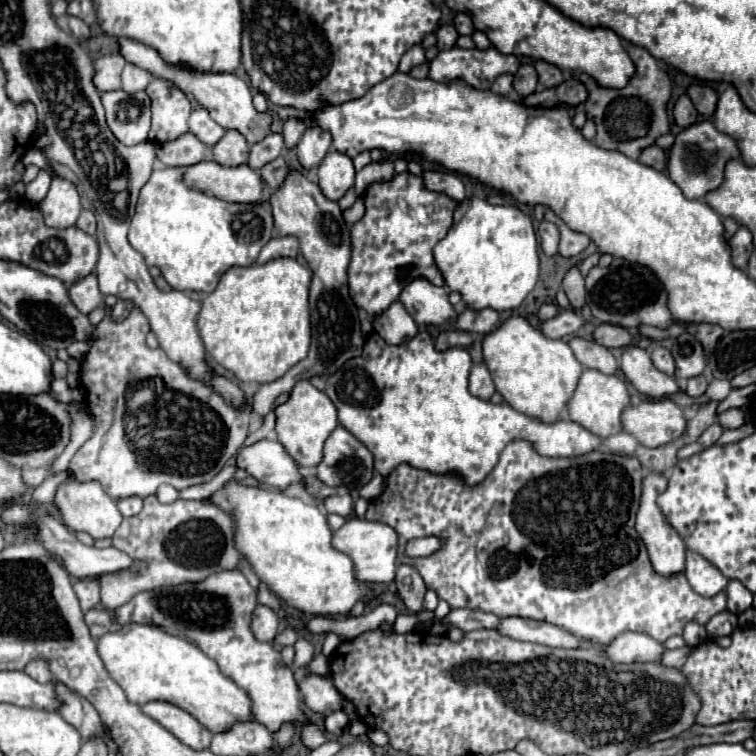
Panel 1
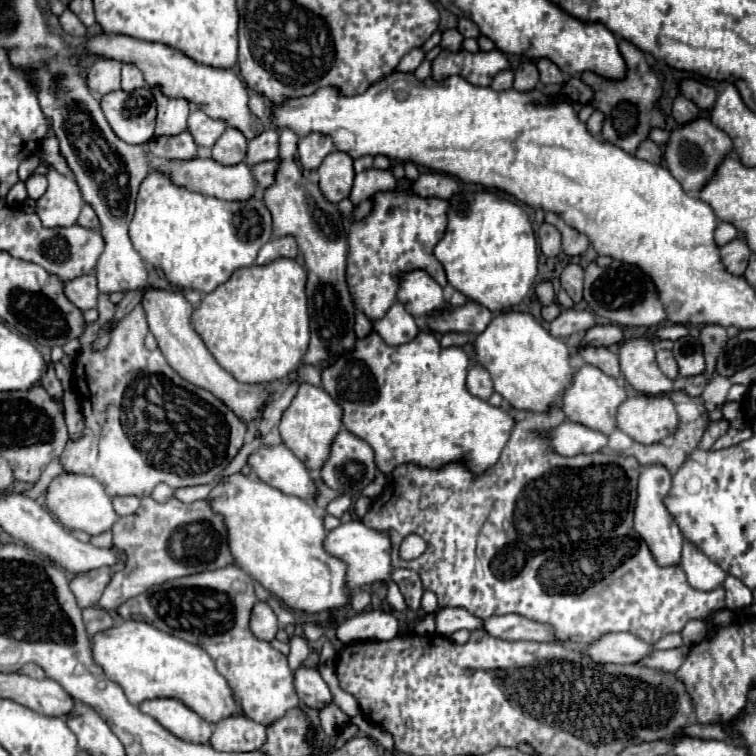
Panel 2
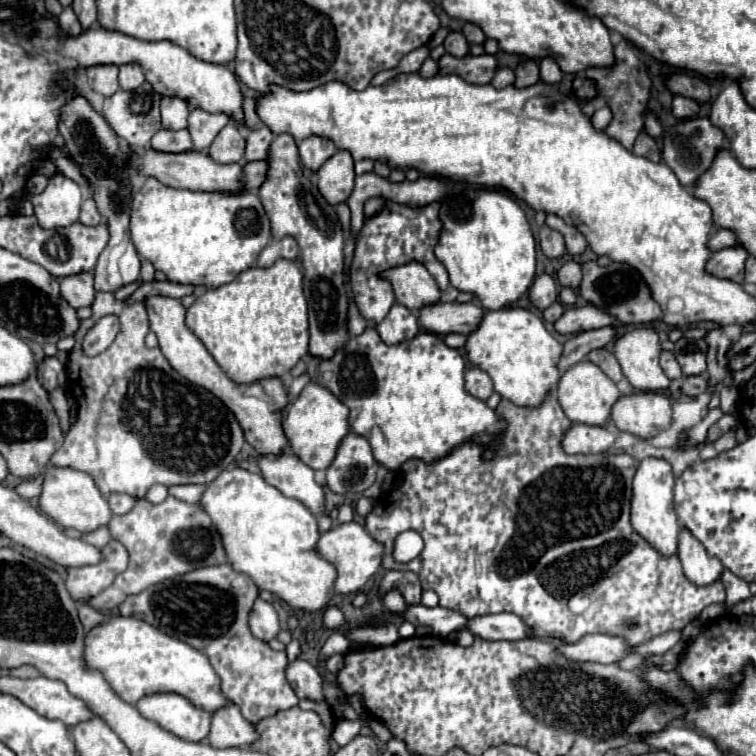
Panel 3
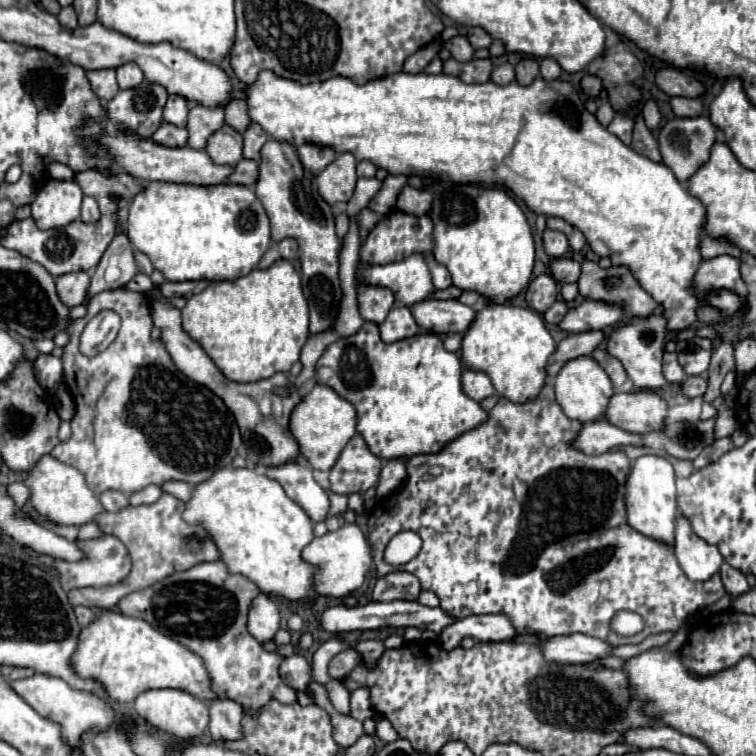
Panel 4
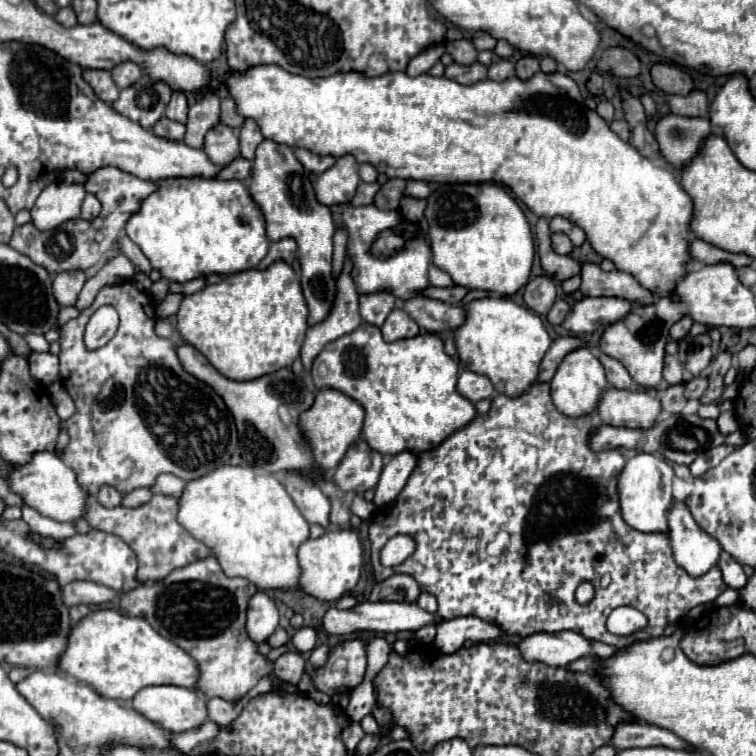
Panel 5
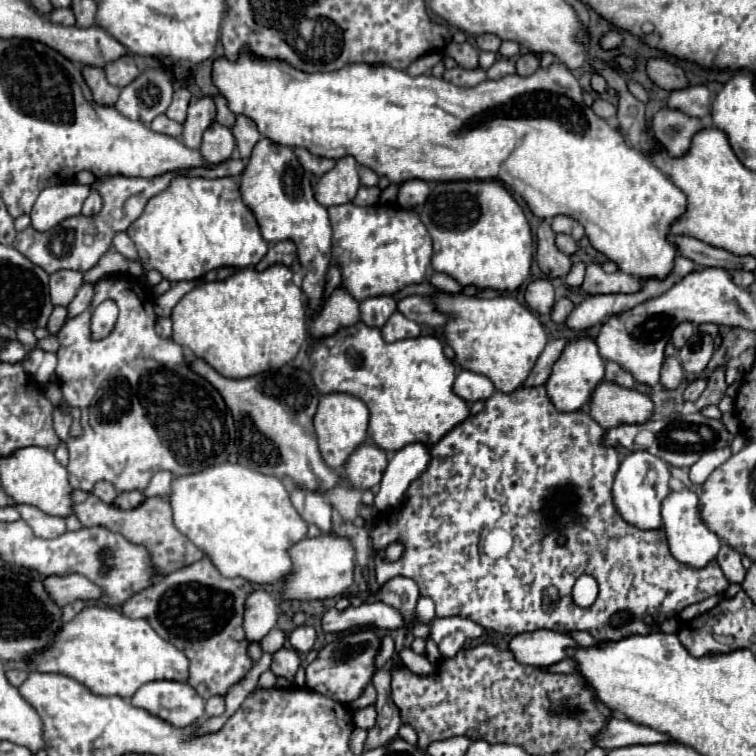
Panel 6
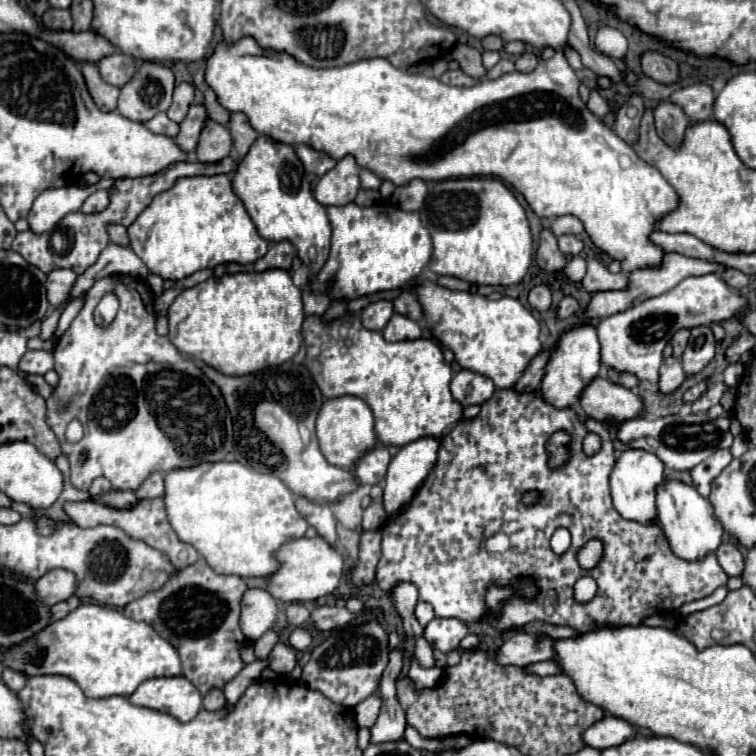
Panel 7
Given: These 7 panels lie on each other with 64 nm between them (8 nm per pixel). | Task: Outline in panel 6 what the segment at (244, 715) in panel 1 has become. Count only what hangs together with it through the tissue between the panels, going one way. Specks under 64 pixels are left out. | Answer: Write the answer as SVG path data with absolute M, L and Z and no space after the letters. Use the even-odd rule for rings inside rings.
M88 606L54 634L54 646L42 654L30 654L28 664L36 672L58 672L78 680L92 694L132 698L134 692L154 680L188 680L186 656L160 638L146 620L132 620L114 608Z

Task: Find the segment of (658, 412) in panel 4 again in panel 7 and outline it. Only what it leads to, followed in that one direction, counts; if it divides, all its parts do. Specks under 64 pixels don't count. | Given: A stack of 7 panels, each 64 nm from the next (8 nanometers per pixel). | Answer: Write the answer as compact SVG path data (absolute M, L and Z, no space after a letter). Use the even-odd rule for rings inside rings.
M602 376L582 390L580 406L590 418L604 424L620 424L642 412L640 396Z

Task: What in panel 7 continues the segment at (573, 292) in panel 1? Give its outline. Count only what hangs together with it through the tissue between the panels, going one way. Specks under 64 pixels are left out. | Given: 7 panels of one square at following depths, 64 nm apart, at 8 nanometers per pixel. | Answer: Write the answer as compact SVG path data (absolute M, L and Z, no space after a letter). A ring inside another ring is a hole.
M552 232L540 234L540 244L538 244L538 252L536 252L536 262L540 268L544 268L546 272L560 272L566 264L564 254L558 250L558 242L556 236Z

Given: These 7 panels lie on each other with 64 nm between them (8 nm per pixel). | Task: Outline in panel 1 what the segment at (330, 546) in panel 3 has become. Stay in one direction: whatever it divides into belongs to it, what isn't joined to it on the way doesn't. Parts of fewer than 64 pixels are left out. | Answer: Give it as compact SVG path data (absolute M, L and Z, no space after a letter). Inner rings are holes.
M350 518L342 528L334 532L334 550L342 550L348 554L354 562L354 574L358 574L360 582L372 584L372 582L392 582L396 574L396 550L398 550L398 536L394 528L380 524L380 522L368 522L362 518Z

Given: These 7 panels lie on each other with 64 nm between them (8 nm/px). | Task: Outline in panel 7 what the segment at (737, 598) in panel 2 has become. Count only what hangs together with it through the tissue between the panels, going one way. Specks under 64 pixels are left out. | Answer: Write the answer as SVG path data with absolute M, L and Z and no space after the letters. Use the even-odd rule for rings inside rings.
M722 542L716 550L716 556L718 556L718 562L722 566L722 570L728 574L728 576L740 576L742 574L742 566L744 566L744 558L740 554L740 550L730 544L730 542Z

